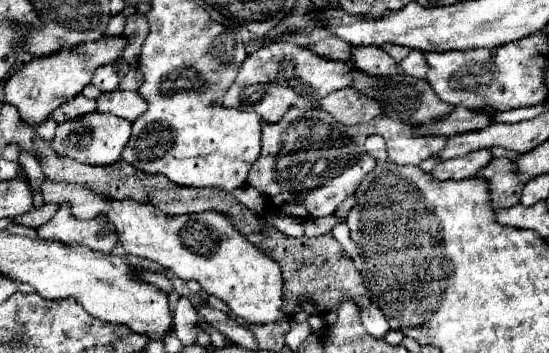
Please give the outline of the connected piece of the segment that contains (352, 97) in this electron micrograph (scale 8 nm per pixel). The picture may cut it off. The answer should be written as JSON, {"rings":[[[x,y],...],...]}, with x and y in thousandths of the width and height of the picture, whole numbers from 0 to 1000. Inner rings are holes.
{"rings":[[[619,252],[590,275],[587,309],[594,309],[616,348],[623,354],[663,354],[692,331],[696,297],[692,286],[652,263],[648,252]]]}

